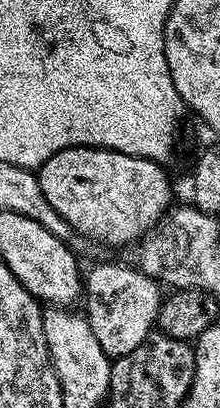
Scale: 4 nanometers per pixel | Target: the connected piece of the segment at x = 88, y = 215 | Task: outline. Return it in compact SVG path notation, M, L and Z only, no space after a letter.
M77 145L74 149L66 149L65 151L57 151L57 155L53 155L44 165L40 165L37 170L37 176L41 183L41 191L45 191L45 199L49 199L49 207L53 207L53 211L57 211L57 215L61 215L61 219L65 219L73 228L76 234L87 238L88 242L95 243L100 241L103 245L127 245L138 242L148 229L154 229L164 217L167 216L172 208L171 202L171 181L167 178L167 173L163 170L164 166L157 161L150 161L144 157L134 157L133 155L125 155L118 153L112 149L92 149L90 145Z

